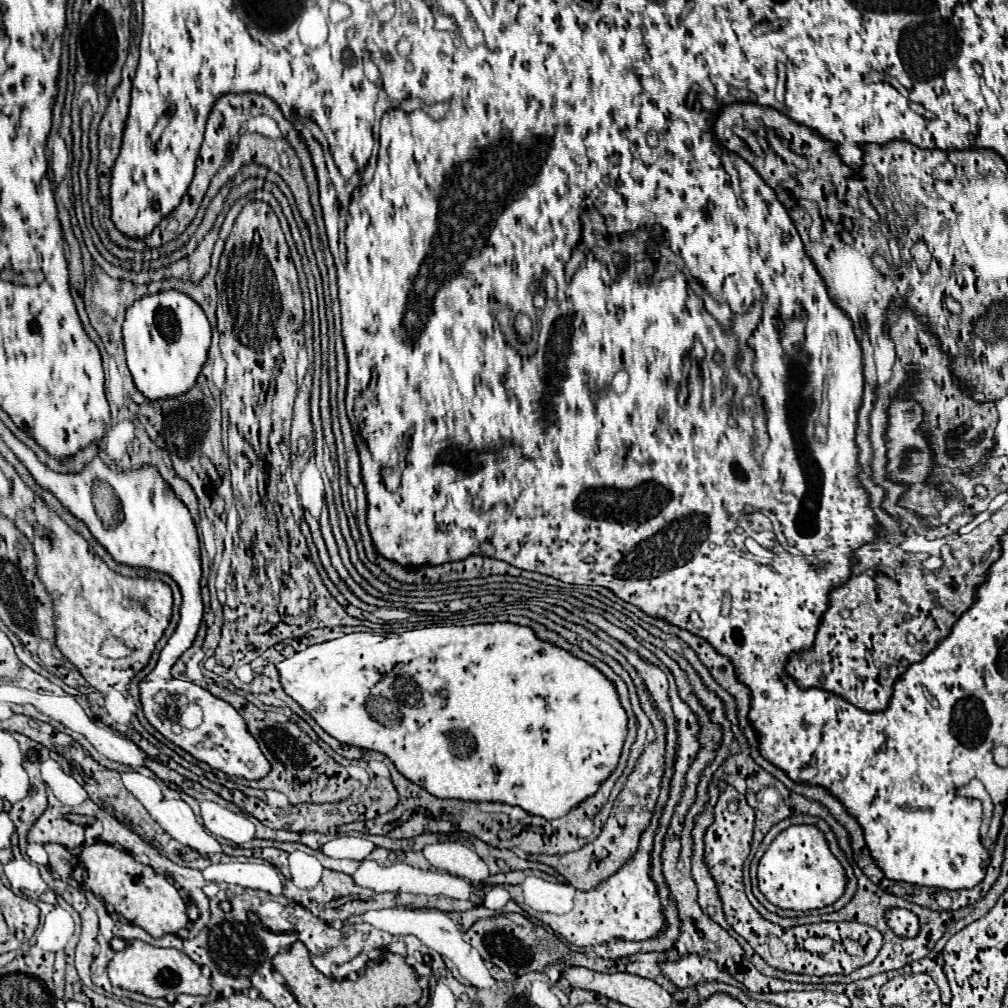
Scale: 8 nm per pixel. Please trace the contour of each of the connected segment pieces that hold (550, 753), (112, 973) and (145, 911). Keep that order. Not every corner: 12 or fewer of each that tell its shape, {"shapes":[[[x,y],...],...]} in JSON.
{"shapes":[[[494,622],[278,664],[436,798],[554,820],[616,768],[592,664]],[[132,940],[108,964],[112,986],[174,1002],[208,996],[200,966]],[[84,844],[84,886],[150,936],[188,924],[174,884],[128,852]]]}

